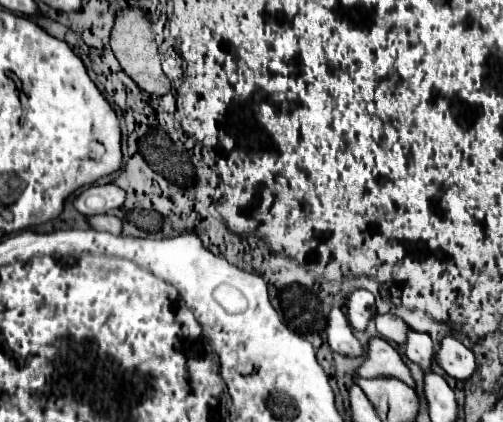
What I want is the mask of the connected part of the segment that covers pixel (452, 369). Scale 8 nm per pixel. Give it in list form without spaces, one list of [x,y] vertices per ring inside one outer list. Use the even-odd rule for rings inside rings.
[[[452,336],[442,340],[440,350],[436,352],[436,362],[442,366],[442,370],[448,376],[452,376],[456,380],[462,380],[462,382],[468,380],[476,370],[472,350],[468,350],[462,342],[458,342]]]

